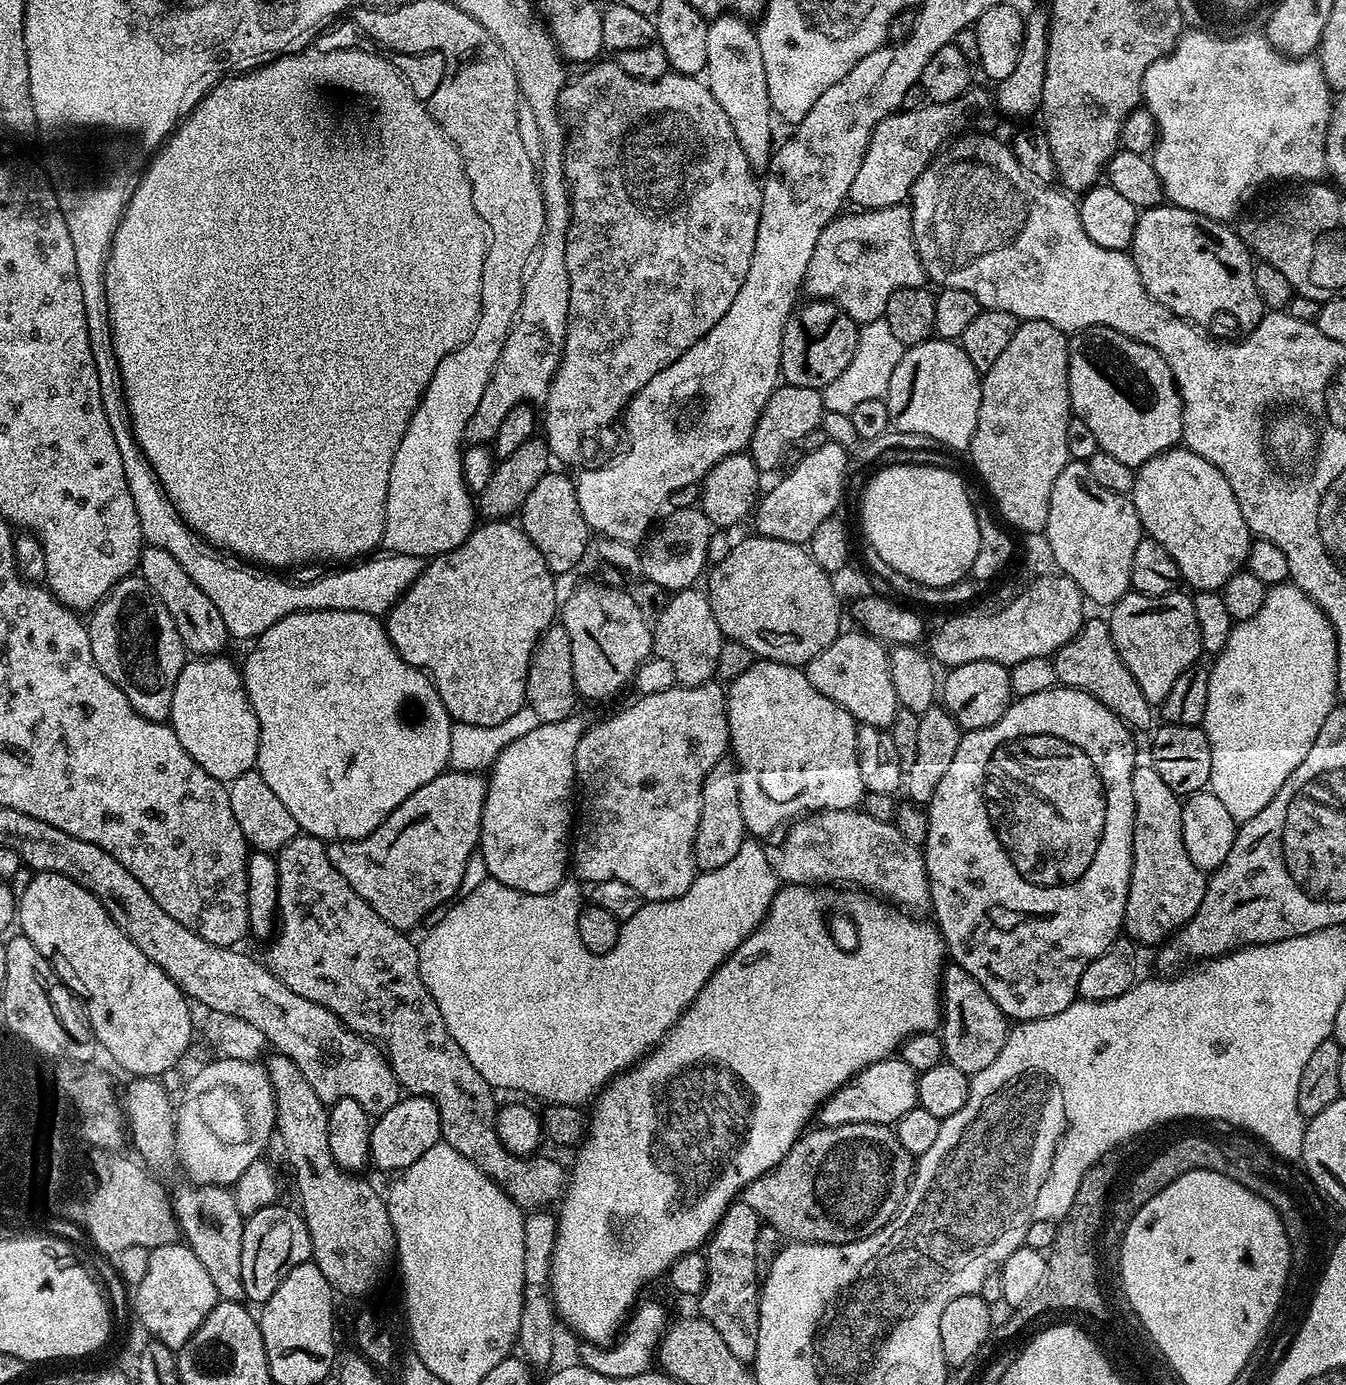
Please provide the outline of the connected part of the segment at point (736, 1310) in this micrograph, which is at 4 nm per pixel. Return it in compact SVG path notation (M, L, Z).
M742 1202L729 1204L706 1245L708 1281L698 1297L698 1303L700 1303L699 1315L708 1320L710 1326L714 1326L714 1330L718 1330L718 1334L722 1334L722 1342L726 1342L726 1346L730 1346L734 1358L745 1362L755 1361L756 1358L758 1310L760 1309L759 1290L761 1285L758 1272L756 1276L756 1243L760 1240L760 1228L762 1229L760 1215L754 1210L750 1210L750 1206L746 1206Z

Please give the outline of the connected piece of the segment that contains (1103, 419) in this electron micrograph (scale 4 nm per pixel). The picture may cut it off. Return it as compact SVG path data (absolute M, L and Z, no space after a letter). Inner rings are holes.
M1106 326L1071 333L1068 336L1068 389L1075 419L1086 422L1094 438L1098 438L1100 451L1114 454L1118 462L1126 462L1137 469L1150 458L1181 443L1184 404L1180 401L1180 391L1176 389L1176 379L1172 377L1170 366L1166 366L1166 358L1146 342L1138 342Z

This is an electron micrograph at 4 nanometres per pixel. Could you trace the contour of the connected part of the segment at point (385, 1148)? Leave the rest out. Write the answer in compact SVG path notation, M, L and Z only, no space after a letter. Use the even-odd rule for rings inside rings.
M405 1095L386 1114L382 1114L372 1126L370 1134L370 1160L384 1172L399 1174L414 1166L430 1146L441 1143L440 1115L438 1106L425 1096Z

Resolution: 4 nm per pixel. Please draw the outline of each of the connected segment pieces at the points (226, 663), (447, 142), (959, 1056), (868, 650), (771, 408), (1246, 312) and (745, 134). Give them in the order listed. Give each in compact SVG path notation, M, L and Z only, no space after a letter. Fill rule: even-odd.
M227 655L206 656L192 658L185 663L184 668L178 674L178 682L174 686L174 698L172 699L172 715L170 723L174 734L178 734L178 742L182 742L182 750L221 782L231 782L238 778L238 774L246 774L256 767L256 755L258 754L258 742L260 741L260 727L258 718L248 701L248 695L244 689L244 678L241 669L232 660L227 660Z
M357 46L334 50L333 53L320 53L315 50L290 53L268 62L262 70L257 71L256 76L233 80L213 92L202 104L202 108L194 114L194 118L184 128L178 128L180 134L169 135L159 152L147 163L139 177L141 180L137 184L135 181L124 206L124 215L116 227L106 262L104 285L112 327L112 345L122 374L128 417L132 420L132 435L136 437L136 443L144 451L148 464L160 480L160 485L164 487L168 502L174 506L176 513L185 520L189 528L193 528L203 540L207 540L217 549L229 548L233 557L243 558L268 570L292 568L295 564L308 564L311 560L352 562L357 558L367 557L373 551L371 548L375 544L377 547L383 541L386 498L394 450L398 450L398 442L402 442L402 434L406 434L406 426L418 402L424 397L426 386L430 386L430 378L434 378L438 362L442 362L446 354L461 348L472 336L474 326L478 326L482 306L482 266L486 262L490 233L487 222L480 217L478 210L474 210L470 178L466 174L456 144L445 134L442 126L438 126L438 122L428 110L427 103L415 96L393 61L388 58L383 60L372 52L363 52L362 49L363 47Z
M949 963L942 977L942 1019L938 1029L939 1038L944 1043L945 1061L958 1066L958 1070L962 1070L965 1074L986 1070L986 1066L990 1066L990 1062L998 1058L1002 1046L1006 1046L1009 1027L1008 1017L1002 1010L998 1010L994 998L990 998L990 994L982 990L980 983L970 978L970 974L966 974L966 970L962 970L957 964Z
M863 630L855 631L841 631L836 640L822 650L822 654L806 665L808 681L818 694L826 694L830 702L842 706L842 710L849 712L860 724L891 729L898 703L891 677L889 649L877 637Z
M793 384L777 386L770 402L766 402L766 406L758 418L758 426L754 430L746 449L756 464L756 469L761 474L774 471L783 462L784 455L791 450L792 444L806 439L812 431L817 431L821 427L824 416L821 389L794 386Z
M1165 202L1145 208L1137 215L1130 255L1142 278L1142 286L1146 286L1158 303L1194 324L1208 326L1212 320L1210 331L1217 338L1240 338L1255 330L1266 309L1262 298L1258 298L1258 290L1254 290L1254 260L1250 249L1233 229L1232 233L1228 228L1231 227L1227 223Z
M725 14L715 17L706 34L706 83L714 102L726 110L730 126L734 126L734 138L746 154L753 172L763 174L772 161L772 120L774 113L770 102L770 90L766 90L766 66L762 66L762 46L758 46L756 28L745 17Z

